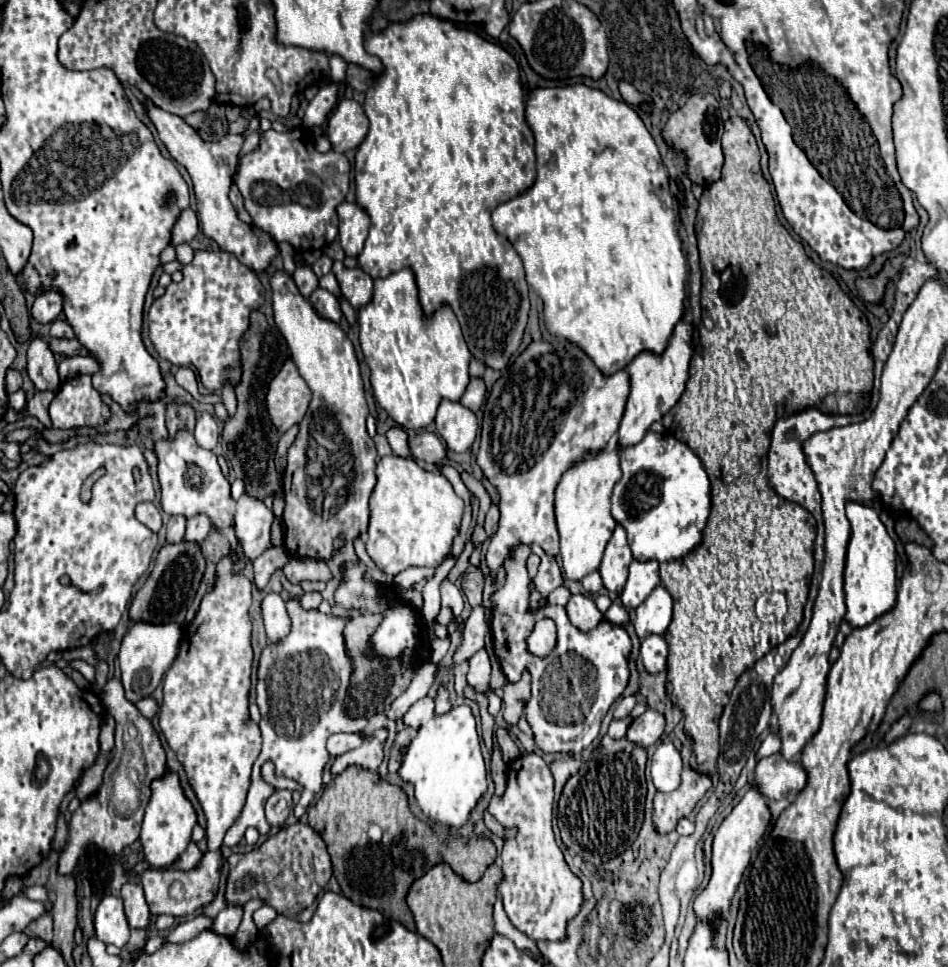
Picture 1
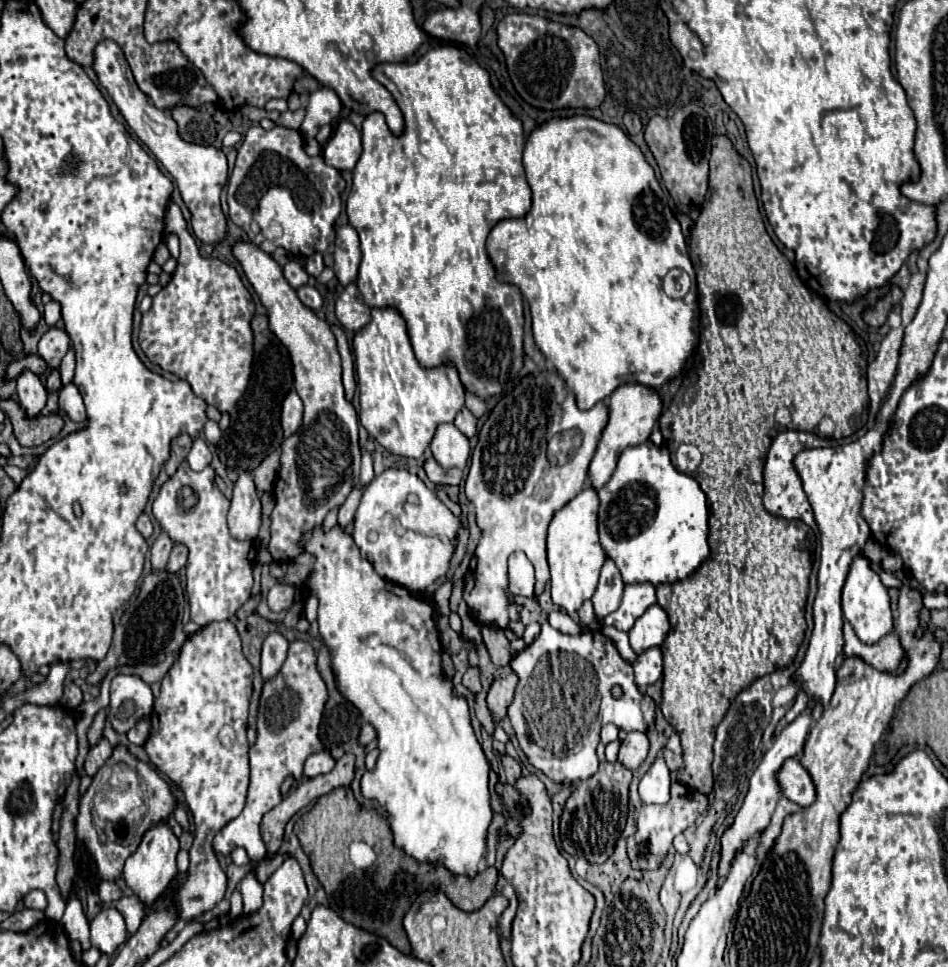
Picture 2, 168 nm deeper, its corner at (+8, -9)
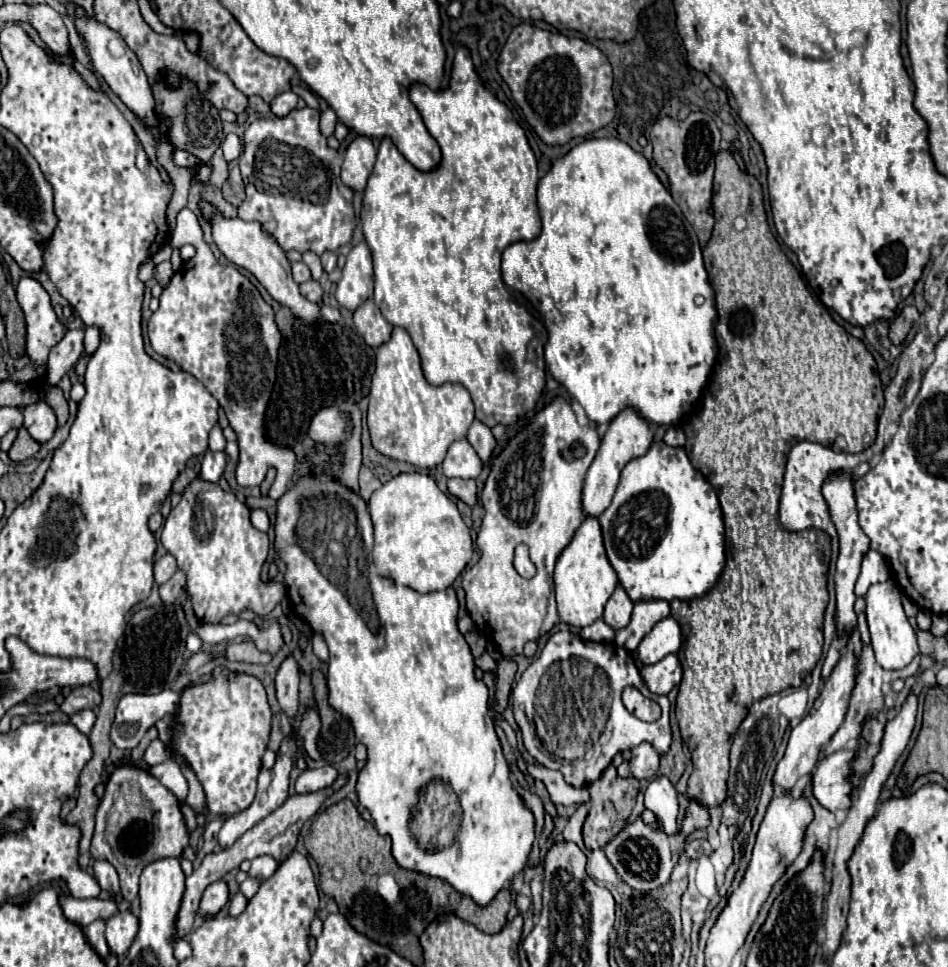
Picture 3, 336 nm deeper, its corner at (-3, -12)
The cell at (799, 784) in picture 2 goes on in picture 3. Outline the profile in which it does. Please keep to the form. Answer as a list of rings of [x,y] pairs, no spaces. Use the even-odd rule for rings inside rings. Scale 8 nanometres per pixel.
[[[838,751],[820,759],[812,773],[812,795],[828,811],[850,809],[852,785],[846,781],[854,751]]]

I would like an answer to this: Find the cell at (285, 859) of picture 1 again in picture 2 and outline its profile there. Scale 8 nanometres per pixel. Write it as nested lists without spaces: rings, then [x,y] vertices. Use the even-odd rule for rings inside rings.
[[[279,854],[279,856],[275,856],[273,860],[263,860],[263,862],[257,866],[257,878],[259,878],[259,882],[265,882],[265,880],[281,866],[281,862],[283,862],[285,858],[287,858],[287,856]]]

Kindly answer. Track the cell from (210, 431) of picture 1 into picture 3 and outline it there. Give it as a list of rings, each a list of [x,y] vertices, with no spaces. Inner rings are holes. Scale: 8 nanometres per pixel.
[[[206,451],[202,457],[202,471],[200,477],[204,481],[216,483],[226,467],[226,453],[216,453],[216,451]]]

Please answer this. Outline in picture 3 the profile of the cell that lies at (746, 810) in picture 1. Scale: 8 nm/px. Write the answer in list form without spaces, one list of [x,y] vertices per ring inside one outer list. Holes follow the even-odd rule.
[[[846,649],[838,661],[838,665],[834,667],[832,675],[828,677],[828,681],[824,683],[818,699],[814,701],[814,707],[810,709],[810,713],[792,729],[790,739],[788,739],[788,747],[784,757],[780,759],[774,777],[772,777],[772,785],[776,791],[788,793],[796,781],[804,775],[810,775],[818,757],[820,757],[820,747],[822,743],[826,743],[836,729],[840,727],[840,723],[844,721],[846,715],[846,703],[848,703],[848,691],[852,691],[852,675],[856,675],[856,657],[850,649]]]

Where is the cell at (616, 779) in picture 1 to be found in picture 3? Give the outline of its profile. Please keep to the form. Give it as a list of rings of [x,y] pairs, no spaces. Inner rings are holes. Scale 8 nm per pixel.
[[[608,769],[602,775],[598,791],[594,787],[596,787],[596,783],[592,783],[588,787],[588,791],[590,791],[590,811],[588,811],[588,817],[584,821],[584,837],[586,837],[588,843],[596,843],[598,847],[604,847],[608,841],[612,841],[626,827],[626,819],[630,817],[630,811],[636,803],[640,783],[634,777],[626,777],[626,779],[618,777],[616,769]]]

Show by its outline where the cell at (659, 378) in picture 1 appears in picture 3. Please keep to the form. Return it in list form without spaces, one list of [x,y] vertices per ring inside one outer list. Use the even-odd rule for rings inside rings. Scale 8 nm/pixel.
[[[626,407],[624,411],[620,411],[616,415],[616,419],[610,421],[610,427],[606,431],[606,435],[602,437],[602,445],[600,451],[594,459],[594,463],[590,465],[586,479],[584,479],[584,491],[582,491],[582,507],[586,515],[600,515],[612,501],[614,491],[618,487],[620,481],[620,473],[624,469],[624,465],[634,459],[644,455],[650,445],[654,441],[654,433],[652,433],[652,425],[650,421],[646,421],[644,417],[640,417],[640,413],[634,407]]]

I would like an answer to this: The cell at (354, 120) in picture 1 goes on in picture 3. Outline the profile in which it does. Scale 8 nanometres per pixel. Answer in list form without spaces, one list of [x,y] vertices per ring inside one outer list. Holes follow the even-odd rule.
[[[356,137],[344,155],[342,163],[342,181],[354,191],[362,191],[366,187],[366,179],[372,173],[376,161],[374,143],[368,137]]]

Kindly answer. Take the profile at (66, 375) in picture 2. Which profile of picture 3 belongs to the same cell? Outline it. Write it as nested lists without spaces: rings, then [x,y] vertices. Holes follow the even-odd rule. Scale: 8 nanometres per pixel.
[[[88,327],[84,337],[84,355],[92,355],[96,351],[98,339],[100,339],[100,331],[96,331],[96,327]]]

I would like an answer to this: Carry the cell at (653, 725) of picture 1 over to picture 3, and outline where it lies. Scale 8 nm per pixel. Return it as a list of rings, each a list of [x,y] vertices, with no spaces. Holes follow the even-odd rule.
[[[640,743],[632,749],[630,757],[630,773],[636,779],[652,779],[658,771],[660,755],[650,743]]]

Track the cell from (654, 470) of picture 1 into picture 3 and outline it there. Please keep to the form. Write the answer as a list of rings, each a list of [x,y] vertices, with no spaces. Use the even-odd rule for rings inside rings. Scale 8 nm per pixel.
[[[658,441],[650,447],[650,451],[642,457],[632,459],[620,475],[620,485],[616,489],[616,495],[610,503],[610,507],[598,517],[600,525],[602,525],[602,537],[604,537],[604,547],[608,553],[608,559],[612,563],[612,567],[618,573],[618,581],[620,585],[626,589],[628,597],[632,601],[642,601],[642,599],[694,599],[704,595],[718,579],[720,571],[724,569],[724,521],[722,521],[722,511],[720,511],[720,501],[716,497],[716,491],[712,489],[712,485],[702,477],[702,473],[698,473],[692,465],[690,459],[686,455],[686,451],[682,447],[668,447],[664,441]]]

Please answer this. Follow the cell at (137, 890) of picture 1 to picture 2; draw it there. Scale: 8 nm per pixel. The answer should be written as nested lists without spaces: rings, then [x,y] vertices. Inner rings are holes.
[[[101,880],[99,886],[97,886],[97,892],[99,892],[99,898],[103,902],[113,902],[113,900],[119,900],[123,894],[121,890],[117,888],[115,882],[107,882],[107,880]]]

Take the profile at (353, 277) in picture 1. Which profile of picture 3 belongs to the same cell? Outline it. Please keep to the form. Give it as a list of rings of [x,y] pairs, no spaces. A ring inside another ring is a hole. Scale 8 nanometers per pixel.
[[[366,299],[354,311],[354,325],[370,347],[378,347],[380,343],[388,341],[388,335],[392,333],[392,325],[382,317],[372,299]]]

